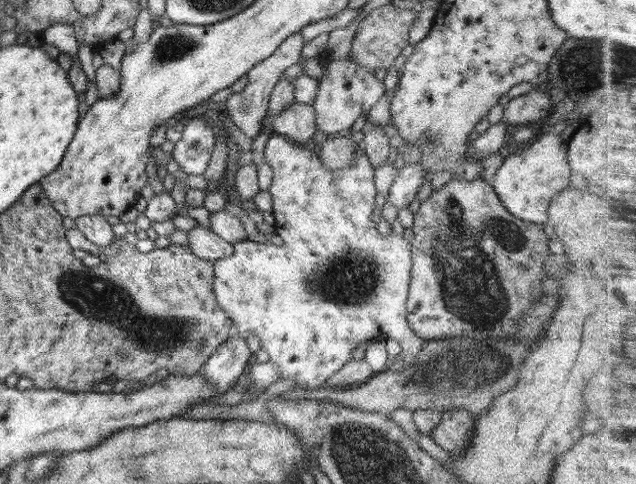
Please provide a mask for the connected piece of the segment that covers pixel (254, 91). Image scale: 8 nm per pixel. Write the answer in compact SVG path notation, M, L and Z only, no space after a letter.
M300 32L287 36L275 49L275 52L272 52L268 58L265 58L252 70L249 70L249 73L247 73L248 83L245 85L245 88L240 90L239 93L234 92L229 95L229 99L222 106L225 109L225 114L233 121L233 124L239 130L242 130L246 136L252 138L252 140L257 138L261 131L264 131L263 119L266 118L266 114L269 112L270 94L274 86L287 71L287 68L300 63L304 43L305 41Z

